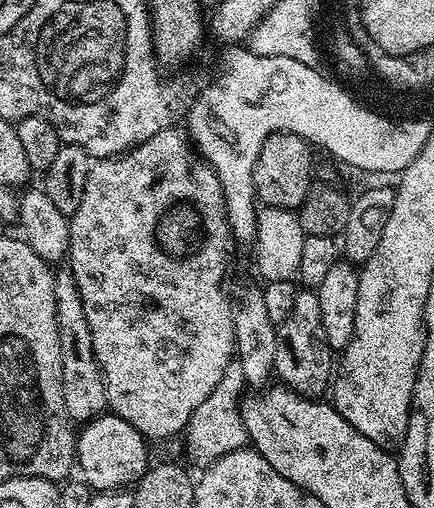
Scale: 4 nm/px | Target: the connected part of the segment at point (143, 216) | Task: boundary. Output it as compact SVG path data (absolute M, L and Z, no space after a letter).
M173 125L165 127L159 133L155 133L155 137L143 141L121 155L114 155L112 159L96 160L87 173L87 189L83 189L83 201L79 201L79 209L69 220L71 241L67 265L73 272L73 280L79 289L79 297L87 313L87 325L91 329L91 345L95 349L97 363L105 377L105 406L149 441L165 439L168 435L180 436L186 430L192 411L210 396L215 385L218 385L220 378L223 377L228 363L235 359L237 345L237 334L233 328L235 307L232 302L229 304L229 295L225 292L225 274L229 271L231 228L225 217L219 177L204 161L197 161L193 167L194 156L191 154L190 144L186 136L182 132L181 136L175 127Z

